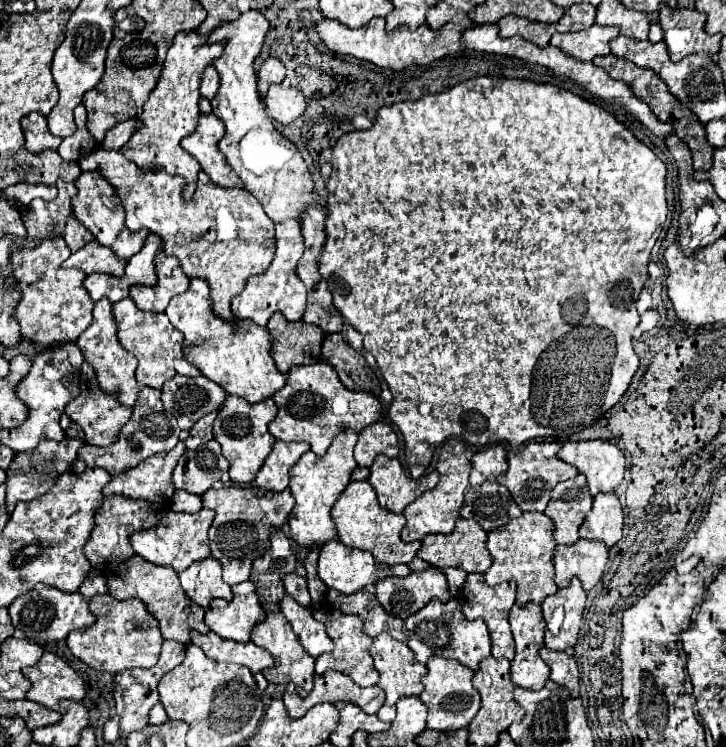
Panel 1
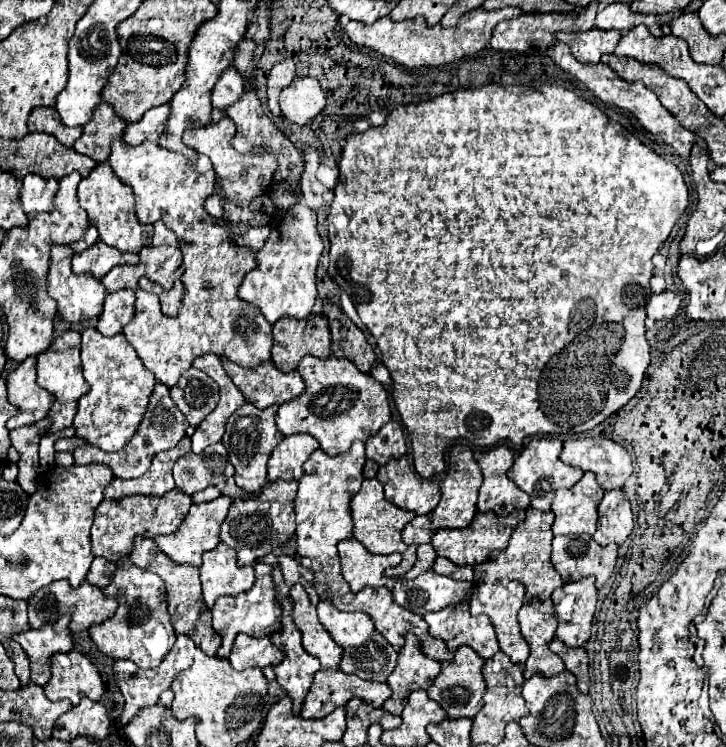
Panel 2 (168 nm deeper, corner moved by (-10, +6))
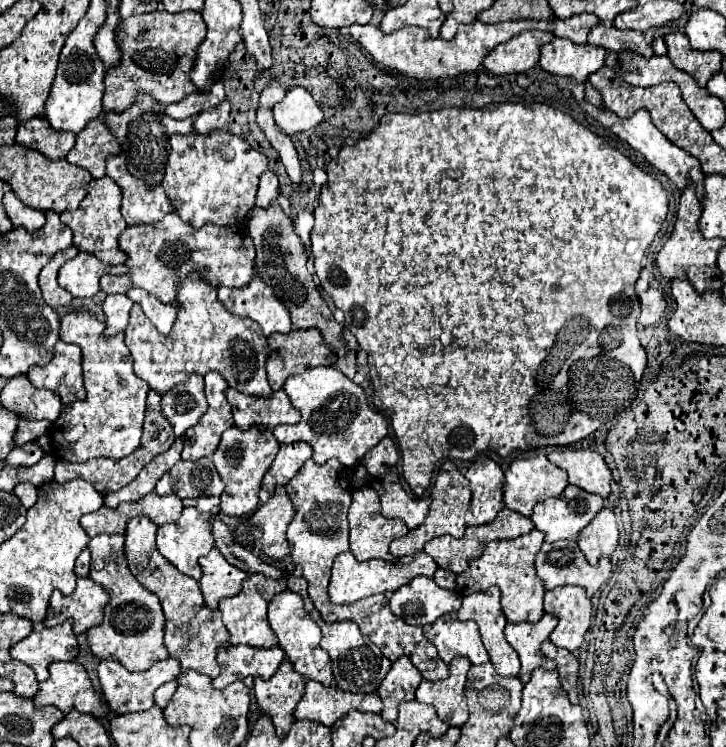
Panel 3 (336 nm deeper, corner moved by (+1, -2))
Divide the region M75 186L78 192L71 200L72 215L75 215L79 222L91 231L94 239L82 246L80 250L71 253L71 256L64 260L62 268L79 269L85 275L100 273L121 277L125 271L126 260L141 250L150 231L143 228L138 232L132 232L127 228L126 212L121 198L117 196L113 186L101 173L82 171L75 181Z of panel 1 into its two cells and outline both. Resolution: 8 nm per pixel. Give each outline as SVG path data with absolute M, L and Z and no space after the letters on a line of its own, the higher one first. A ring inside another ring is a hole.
M82 171L75 181L77 194L72 197L72 215L75 215L81 224L94 236L102 246L108 246L110 250L122 260L129 260L141 250L145 239L150 235L150 231L143 228L138 232L132 232L126 226L126 212L122 205L121 198L117 196L115 189L104 178L104 175L97 171Z
M96 239L71 253L62 264L62 268L79 269L85 275L100 273L116 277L124 274L125 266L125 260L117 258L108 246L102 246Z

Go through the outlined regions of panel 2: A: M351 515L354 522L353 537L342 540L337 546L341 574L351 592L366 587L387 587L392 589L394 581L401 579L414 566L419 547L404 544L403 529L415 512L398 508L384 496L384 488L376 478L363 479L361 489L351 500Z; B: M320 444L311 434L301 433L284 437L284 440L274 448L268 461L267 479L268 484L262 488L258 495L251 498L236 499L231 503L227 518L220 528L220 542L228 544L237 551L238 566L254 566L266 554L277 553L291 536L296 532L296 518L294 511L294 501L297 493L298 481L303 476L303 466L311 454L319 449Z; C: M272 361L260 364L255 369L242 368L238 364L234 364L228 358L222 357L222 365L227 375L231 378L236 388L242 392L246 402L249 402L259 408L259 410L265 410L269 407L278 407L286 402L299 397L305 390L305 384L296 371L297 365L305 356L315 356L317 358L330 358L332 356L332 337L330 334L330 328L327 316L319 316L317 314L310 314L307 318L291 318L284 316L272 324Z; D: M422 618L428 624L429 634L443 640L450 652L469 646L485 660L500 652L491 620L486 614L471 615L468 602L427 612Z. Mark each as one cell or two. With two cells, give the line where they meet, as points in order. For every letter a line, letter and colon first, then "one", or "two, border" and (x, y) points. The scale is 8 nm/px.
A: two, border (353, 537), (373, 553), (396, 552), (400, 557), (399, 563), (385, 572), (395, 579)
B: two, border (297, 481), (295, 479), (277, 479), (268, 483)
C: two, border (272, 360), (276, 367), (285, 372), (295, 370)
D: one

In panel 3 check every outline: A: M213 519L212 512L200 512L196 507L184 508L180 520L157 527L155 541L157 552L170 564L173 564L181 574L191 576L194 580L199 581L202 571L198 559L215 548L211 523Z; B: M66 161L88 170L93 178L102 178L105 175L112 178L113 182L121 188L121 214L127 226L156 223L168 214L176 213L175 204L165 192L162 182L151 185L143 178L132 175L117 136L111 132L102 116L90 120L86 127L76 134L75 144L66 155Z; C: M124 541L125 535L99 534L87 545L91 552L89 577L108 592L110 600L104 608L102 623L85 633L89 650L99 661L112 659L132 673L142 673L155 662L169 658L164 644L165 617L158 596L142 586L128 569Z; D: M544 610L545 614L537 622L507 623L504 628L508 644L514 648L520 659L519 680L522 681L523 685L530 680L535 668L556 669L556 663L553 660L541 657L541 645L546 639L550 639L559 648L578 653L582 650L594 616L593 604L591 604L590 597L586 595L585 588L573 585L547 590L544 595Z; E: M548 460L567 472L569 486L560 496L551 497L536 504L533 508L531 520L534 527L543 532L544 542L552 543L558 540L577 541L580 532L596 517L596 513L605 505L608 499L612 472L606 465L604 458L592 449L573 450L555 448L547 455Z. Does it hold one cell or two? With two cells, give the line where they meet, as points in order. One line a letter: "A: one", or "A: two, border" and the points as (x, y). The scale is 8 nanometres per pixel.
A: one
B: two, border (121, 153), (110, 154), (105, 159), (105, 174)
C: one
D: two, border (545, 613), (551, 613), (557, 620), (555, 627), (549, 634), (549, 638)
E: two, border (569, 484), (572, 483), (590, 493), (596, 493), (604, 500)

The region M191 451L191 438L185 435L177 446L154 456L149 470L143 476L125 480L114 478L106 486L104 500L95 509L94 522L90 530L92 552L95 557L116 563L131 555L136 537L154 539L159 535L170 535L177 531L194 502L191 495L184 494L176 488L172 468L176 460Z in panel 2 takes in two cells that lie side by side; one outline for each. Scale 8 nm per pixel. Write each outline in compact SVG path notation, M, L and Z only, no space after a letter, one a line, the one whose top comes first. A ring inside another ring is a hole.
M189 436L179 440L171 450L159 452L154 456L152 464L139 478L114 478L104 490L104 499L119 500L128 495L162 495L176 488L172 476L172 468L176 460L192 451L192 441Z
M178 488L162 495L128 495L119 500L104 499L95 509L94 522L90 530L92 552L116 563L130 556L136 537L154 539L159 535L175 533L183 523L184 517L194 504L191 495L180 492Z

